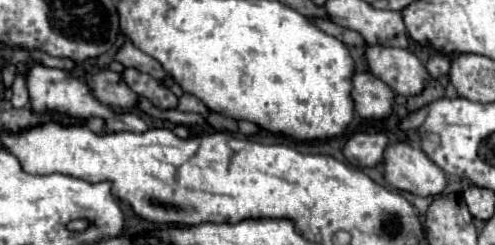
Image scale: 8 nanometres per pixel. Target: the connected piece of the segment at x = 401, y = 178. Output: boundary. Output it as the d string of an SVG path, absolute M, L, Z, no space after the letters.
M391 144L385 150L385 180L417 196L437 196L447 188L445 172L413 144Z

